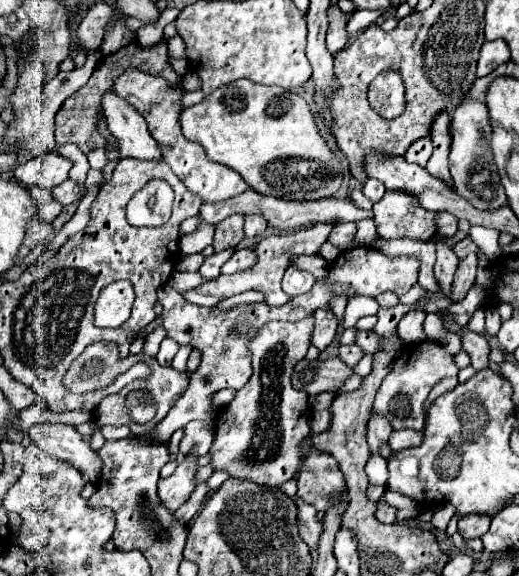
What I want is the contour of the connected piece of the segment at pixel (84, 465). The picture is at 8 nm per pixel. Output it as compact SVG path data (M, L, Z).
M34 424L28 428L26 436L34 442L44 454L70 462L80 470L88 480L96 480L102 470L102 460L98 454L82 440L74 426L66 424Z

